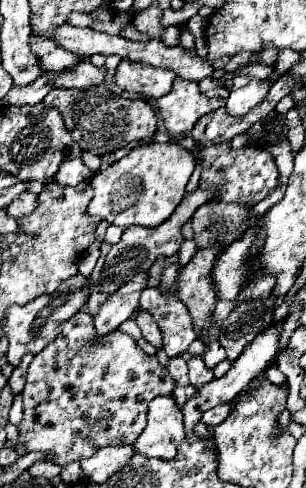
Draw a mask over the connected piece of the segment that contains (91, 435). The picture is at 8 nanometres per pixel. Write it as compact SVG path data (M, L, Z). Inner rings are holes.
M81 310L69 318L61 334L33 358L21 392L25 412L19 424L19 442L27 452L51 452L59 466L89 458L95 450L109 444L133 442L133 438L137 438L145 428L149 402L157 396L171 396L175 388L173 378L169 378L169 370L157 362L157 356L147 356L131 336L115 330L95 342L89 342L89 338L93 338L91 314Z

